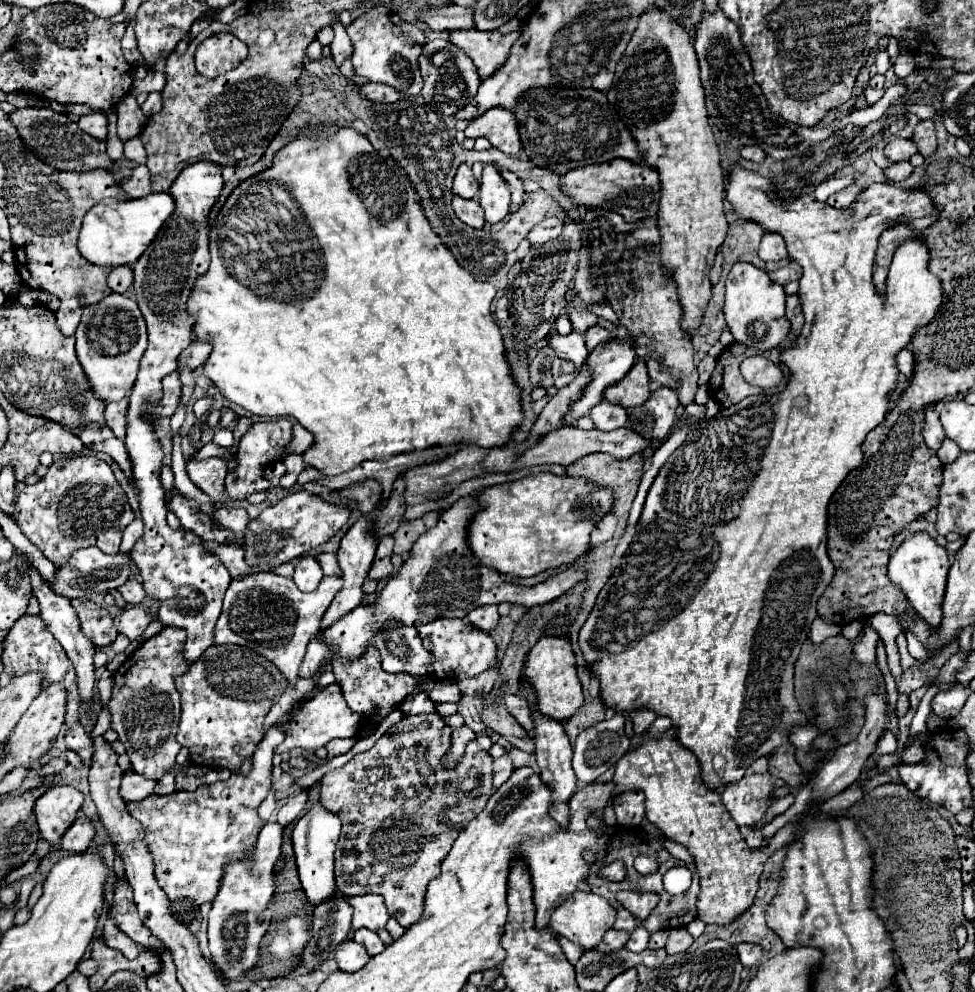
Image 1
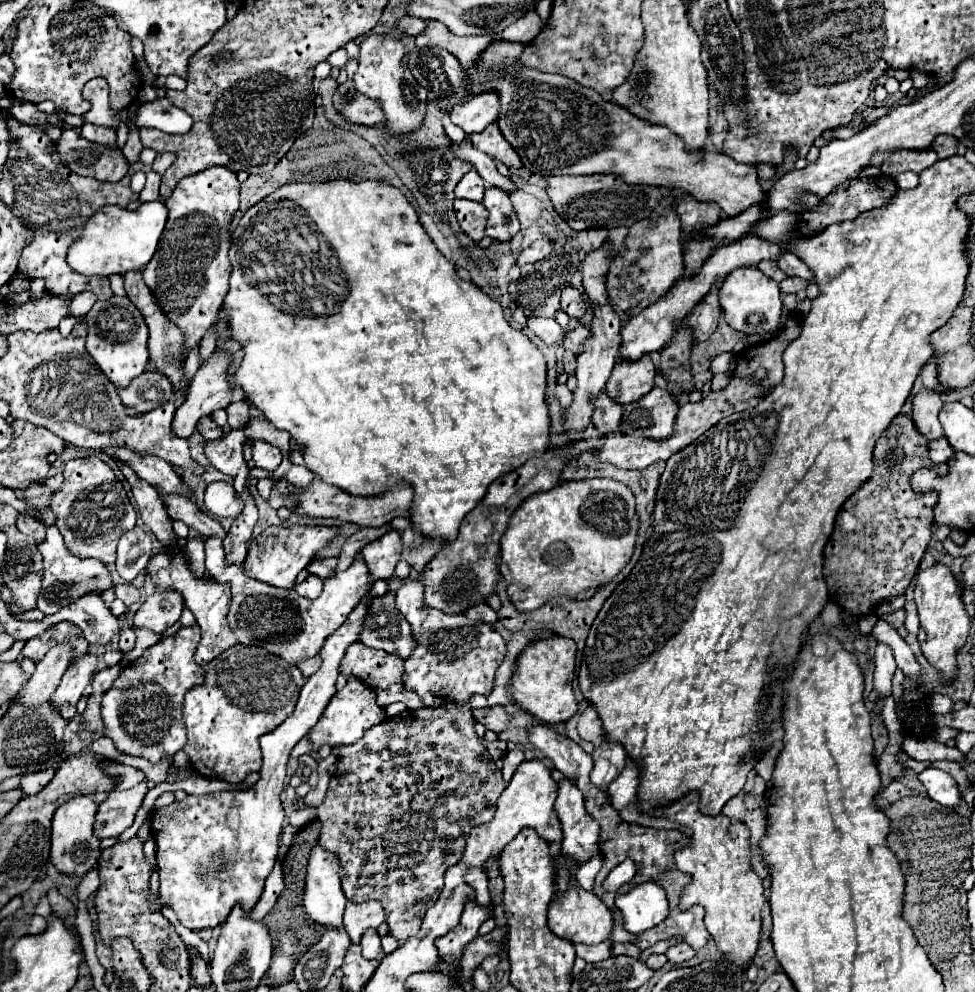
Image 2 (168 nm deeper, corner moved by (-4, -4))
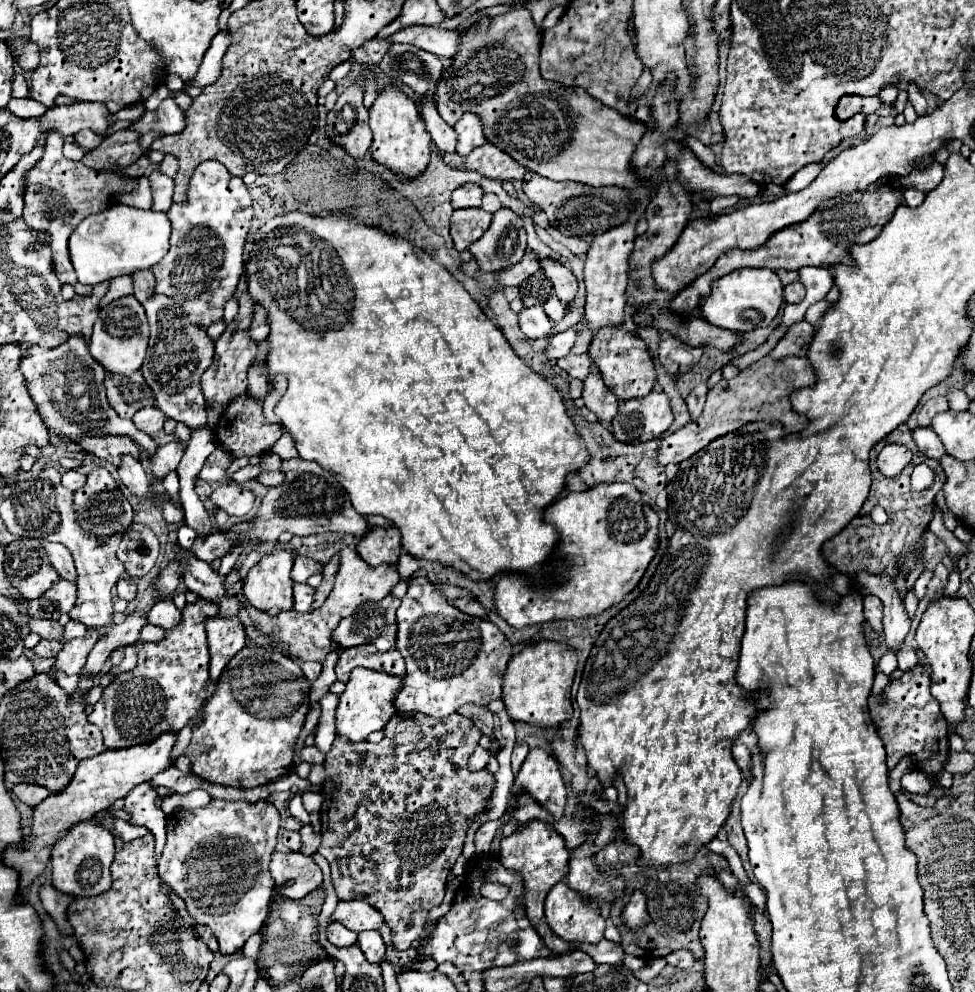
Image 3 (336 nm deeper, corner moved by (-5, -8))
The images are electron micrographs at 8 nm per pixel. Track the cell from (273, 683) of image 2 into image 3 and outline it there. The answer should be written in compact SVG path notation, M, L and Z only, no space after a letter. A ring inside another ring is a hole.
M245 646L239 650L217 680L215 694L205 702L201 720L191 728L193 738L185 750L185 756L191 760L191 770L211 784L235 788L255 788L287 774L297 736L309 712L309 686L311 682L307 682L299 664L289 656L263 646Z

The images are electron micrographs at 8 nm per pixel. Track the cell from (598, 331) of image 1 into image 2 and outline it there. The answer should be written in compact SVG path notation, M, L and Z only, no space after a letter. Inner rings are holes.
M578 324L574 330L570 330L568 334L566 334L566 338L564 338L564 348L566 350L572 350L572 352L578 352L580 348L582 348L582 344L584 344L584 338L588 336L588 328L586 326L582 326L582 324Z

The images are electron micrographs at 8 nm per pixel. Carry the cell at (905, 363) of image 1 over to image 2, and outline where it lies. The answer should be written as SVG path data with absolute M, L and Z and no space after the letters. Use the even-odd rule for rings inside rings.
M930 360L930 362L922 368L920 378L922 378L922 382L924 382L926 388L936 390L936 388L940 386L940 382L938 382L938 364L936 364L936 360Z

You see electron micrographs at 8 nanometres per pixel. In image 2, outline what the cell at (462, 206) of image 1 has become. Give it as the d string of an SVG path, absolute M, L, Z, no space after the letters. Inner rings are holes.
M454 200L454 210L460 228L474 240L484 238L484 228L486 228L486 208L482 202L472 202L472 200Z

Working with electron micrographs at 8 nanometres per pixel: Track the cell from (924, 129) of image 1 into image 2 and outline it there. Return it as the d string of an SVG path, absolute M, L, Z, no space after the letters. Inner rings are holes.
M938 136L932 144L932 150L938 154L938 158L950 158L958 152L958 140L954 136Z

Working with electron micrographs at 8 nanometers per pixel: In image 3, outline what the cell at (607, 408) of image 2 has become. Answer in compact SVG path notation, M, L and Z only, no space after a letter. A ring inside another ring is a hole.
M589 374L583 380L583 400L585 406L599 418L601 424L609 426L611 420L617 414L619 408L619 400L615 398L615 394L611 394L611 390L605 386L601 374Z

